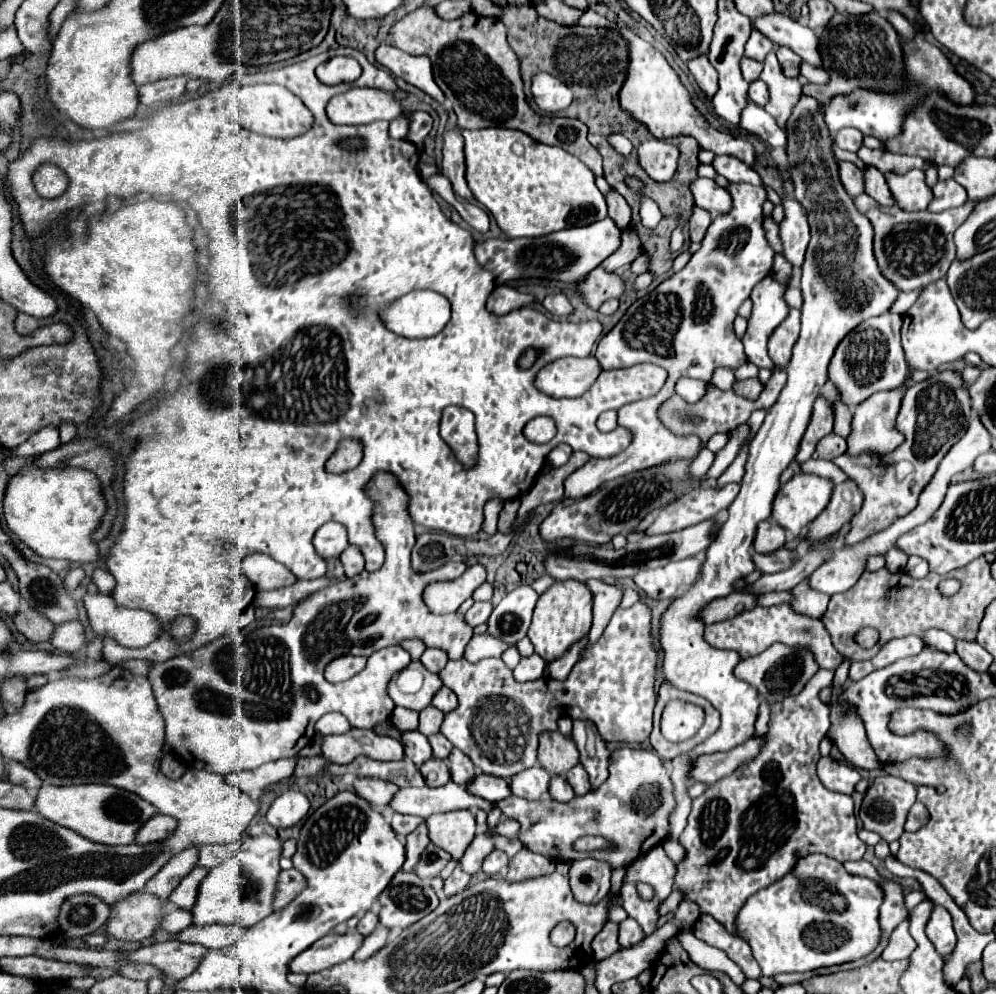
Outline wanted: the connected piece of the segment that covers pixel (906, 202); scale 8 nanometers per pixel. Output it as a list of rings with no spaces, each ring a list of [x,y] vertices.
[[[912,169],[904,175],[886,173],[886,181],[902,209],[920,211],[928,207],[928,201],[932,201],[932,189],[926,185],[926,175],[920,169]]]

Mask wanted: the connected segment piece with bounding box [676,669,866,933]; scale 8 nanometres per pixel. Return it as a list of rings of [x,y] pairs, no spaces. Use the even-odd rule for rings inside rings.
[[[820,669],[800,695],[786,697],[782,703],[772,705],[768,725],[772,741],[768,741],[768,749],[764,749],[764,753],[760,753],[752,765],[744,765],[744,769],[732,773],[732,777],[716,781],[716,785],[712,785],[692,803],[692,813],[688,817],[690,825],[680,835],[680,843],[686,847],[686,859],[678,865],[676,887],[686,893],[686,899],[696,901],[702,913],[716,917],[732,933],[736,933],[734,917],[740,911],[740,905],[744,905],[744,901],[760,887],[768,887],[772,881],[784,877],[800,857],[824,853],[844,863],[862,859],[866,851],[866,845],[856,835],[852,797],[824,789],[816,775],[816,763],[820,759],[818,745],[830,729],[830,707],[820,701],[818,693],[820,689],[832,685],[832,677],[834,671]]]

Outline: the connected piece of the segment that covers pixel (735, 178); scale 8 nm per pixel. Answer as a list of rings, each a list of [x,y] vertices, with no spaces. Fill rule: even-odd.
[[[718,155],[714,159],[714,169],[724,175],[730,183],[752,183],[752,185],[762,185],[760,175],[746,163],[742,163],[736,157],[730,155]]]

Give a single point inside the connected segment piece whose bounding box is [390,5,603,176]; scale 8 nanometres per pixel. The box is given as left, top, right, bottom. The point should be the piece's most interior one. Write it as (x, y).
(473, 64)

